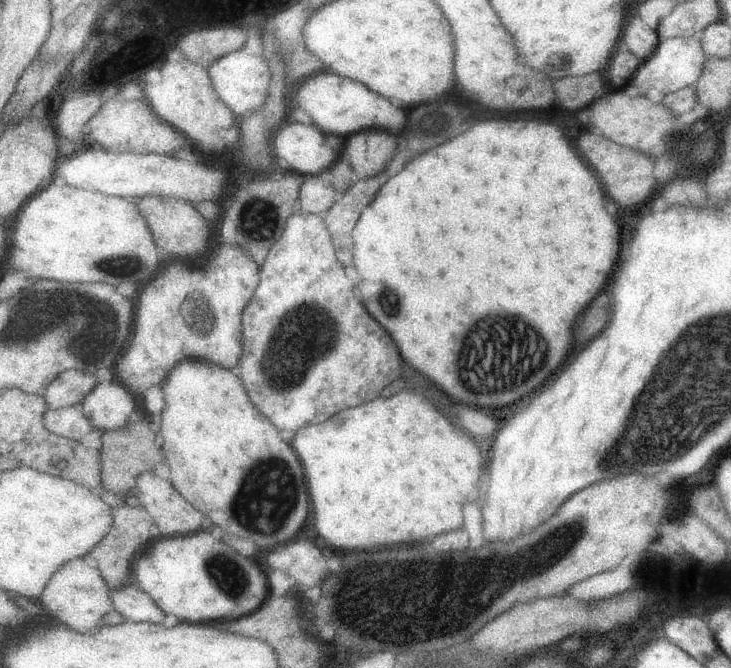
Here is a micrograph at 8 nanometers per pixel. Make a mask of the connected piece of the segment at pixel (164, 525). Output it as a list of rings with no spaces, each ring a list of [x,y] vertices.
[[[145,472],[139,476],[139,502],[143,508],[149,510],[149,514],[155,518],[155,526],[157,532],[161,536],[191,536],[191,534],[199,534],[201,532],[201,524],[203,524],[203,512],[199,508],[195,508],[177,488],[171,480],[163,480],[161,476],[157,476],[157,472]]]

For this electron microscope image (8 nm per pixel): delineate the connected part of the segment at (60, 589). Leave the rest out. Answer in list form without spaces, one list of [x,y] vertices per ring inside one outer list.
[[[89,558],[73,560],[65,564],[53,576],[51,584],[47,586],[39,602],[43,602],[43,606],[47,608],[47,614],[51,614],[53,618],[59,618],[61,624],[67,624],[69,628],[83,634],[97,634],[105,626],[105,618],[111,614],[111,610],[115,610],[113,590],[107,584],[101,570],[97,568],[97,564],[91,562]]]

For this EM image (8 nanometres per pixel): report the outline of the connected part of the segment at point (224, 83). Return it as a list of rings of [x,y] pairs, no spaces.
[[[239,50],[239,52],[233,52],[233,54],[217,60],[215,66],[209,68],[209,72],[213,76],[213,84],[215,84],[217,92],[221,94],[225,104],[229,104],[229,108],[235,110],[235,114],[251,116],[253,112],[259,112],[263,108],[263,104],[269,102],[269,92],[271,92],[271,84],[273,84],[273,68],[269,62],[265,62],[263,56],[259,58],[245,50]]]

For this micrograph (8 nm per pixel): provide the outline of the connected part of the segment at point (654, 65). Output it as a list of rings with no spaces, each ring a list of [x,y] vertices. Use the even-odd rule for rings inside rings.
[[[695,36],[665,38],[657,44],[655,52],[635,70],[635,76],[631,78],[631,84],[629,84],[629,92],[645,96],[645,92],[649,88],[657,88],[663,94],[673,94],[673,92],[677,92],[685,86],[695,86],[699,76],[701,76],[705,60],[707,60],[707,56],[703,52],[703,46],[701,46],[699,38],[695,38]]]

